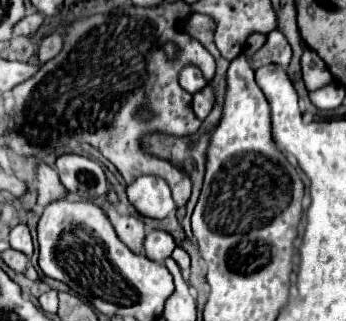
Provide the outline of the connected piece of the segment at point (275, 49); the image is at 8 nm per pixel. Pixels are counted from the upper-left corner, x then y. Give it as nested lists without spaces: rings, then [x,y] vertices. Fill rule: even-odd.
[[[273,30],[267,34],[267,42],[253,56],[247,54],[245,58],[253,70],[257,70],[263,64],[271,64],[271,62],[287,68],[291,62],[291,54],[293,54],[291,46],[289,42],[285,42],[285,36],[281,34],[281,30]]]

